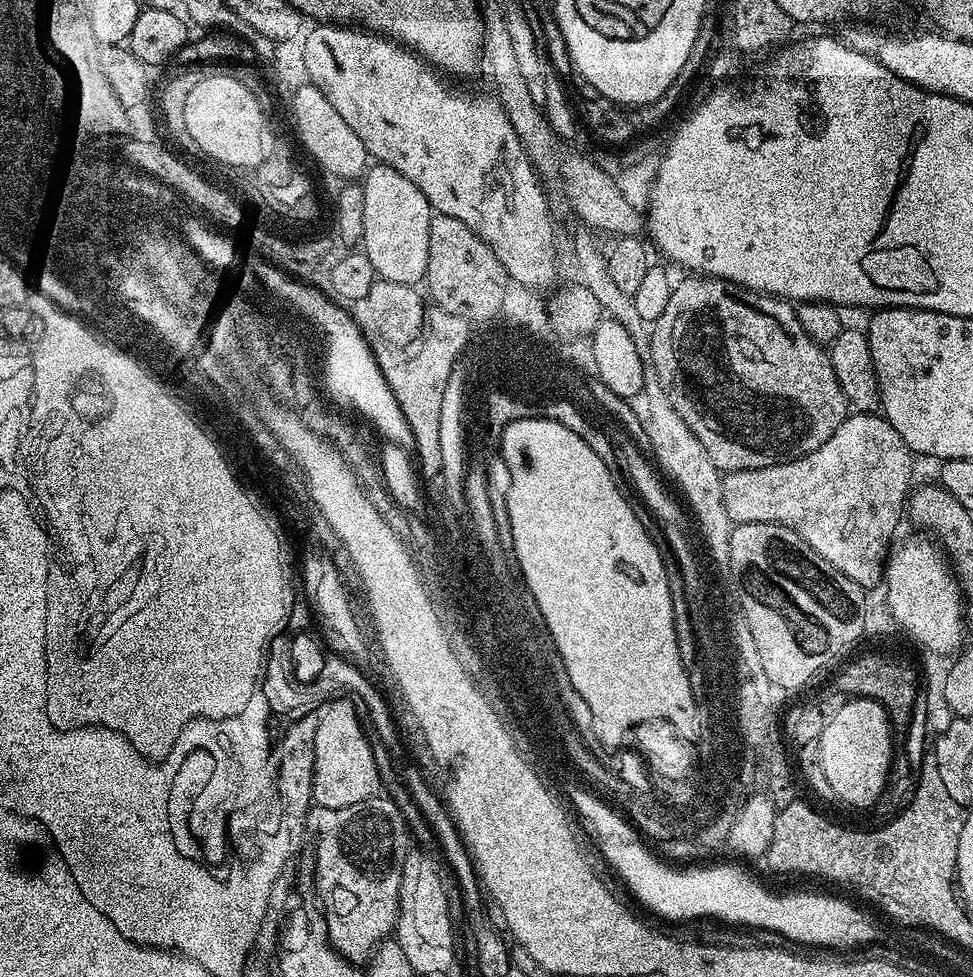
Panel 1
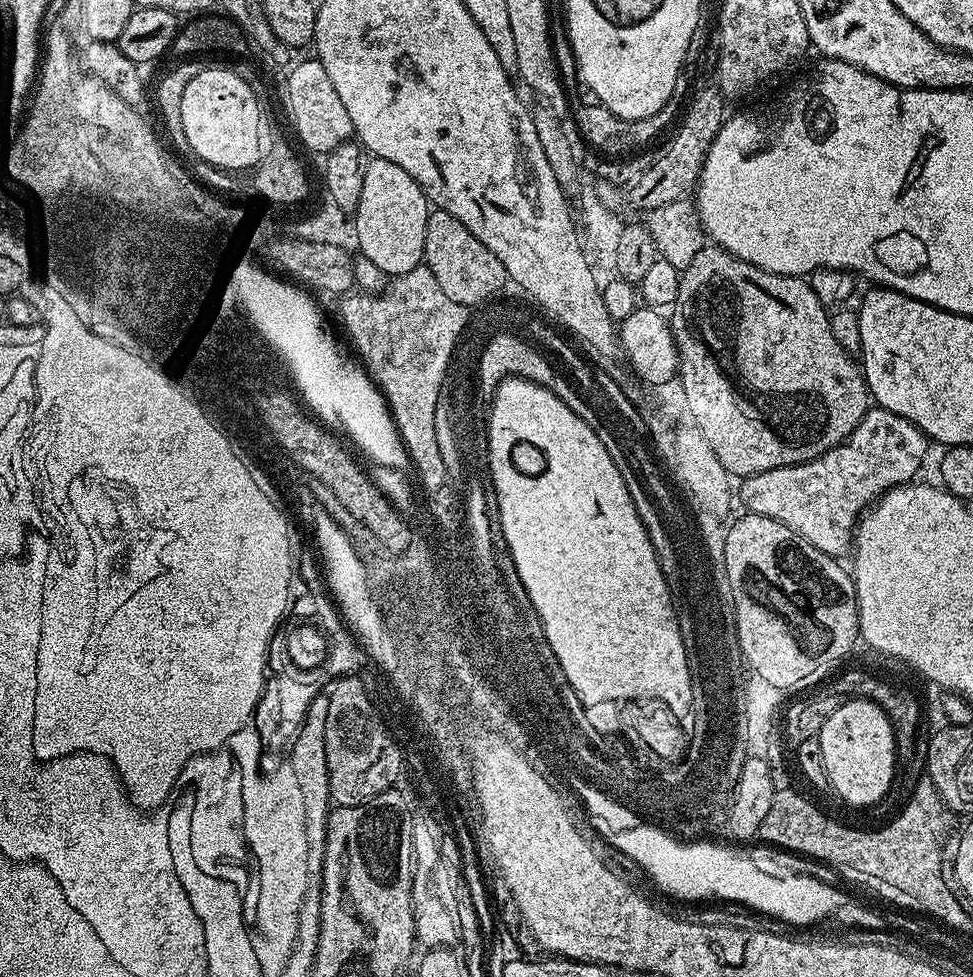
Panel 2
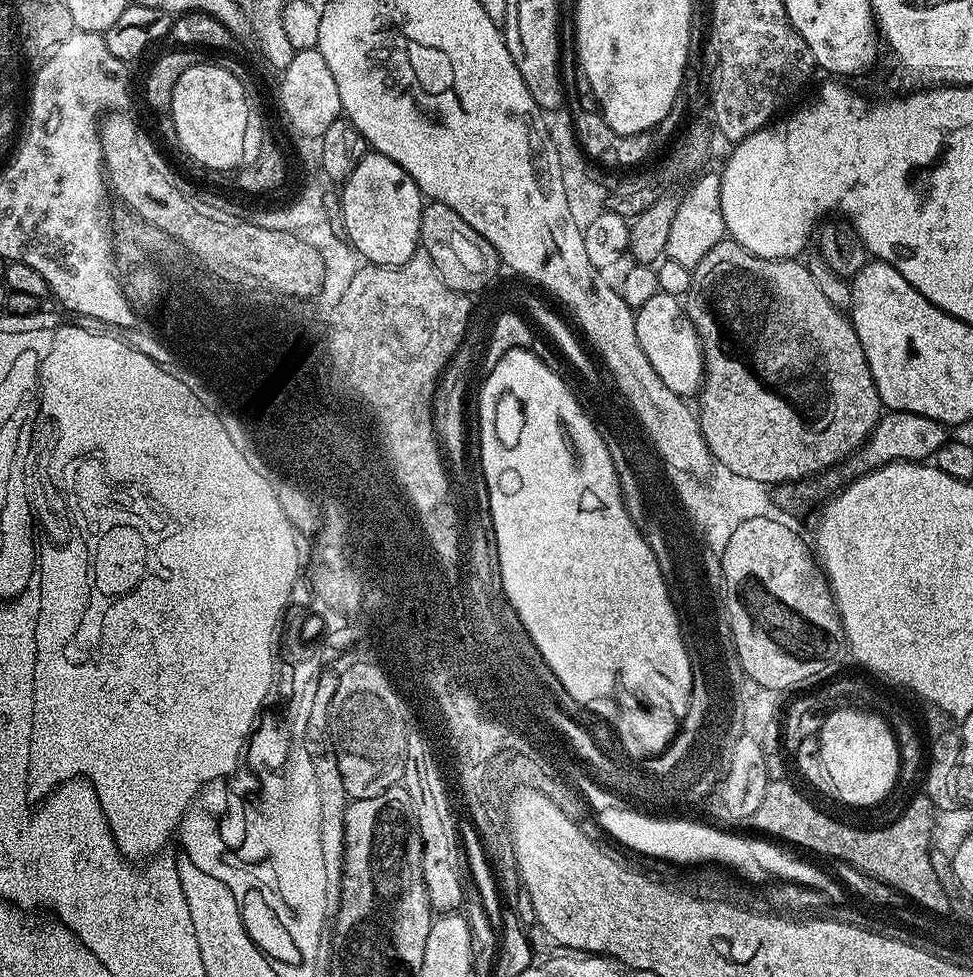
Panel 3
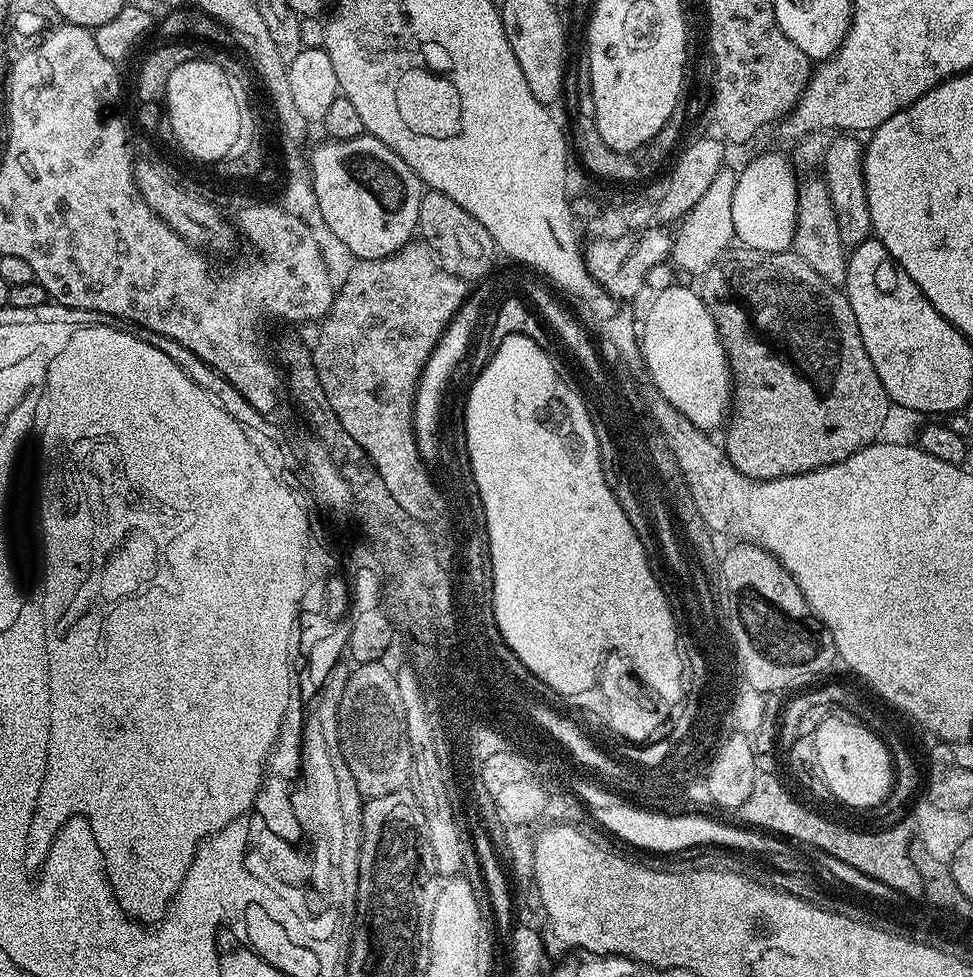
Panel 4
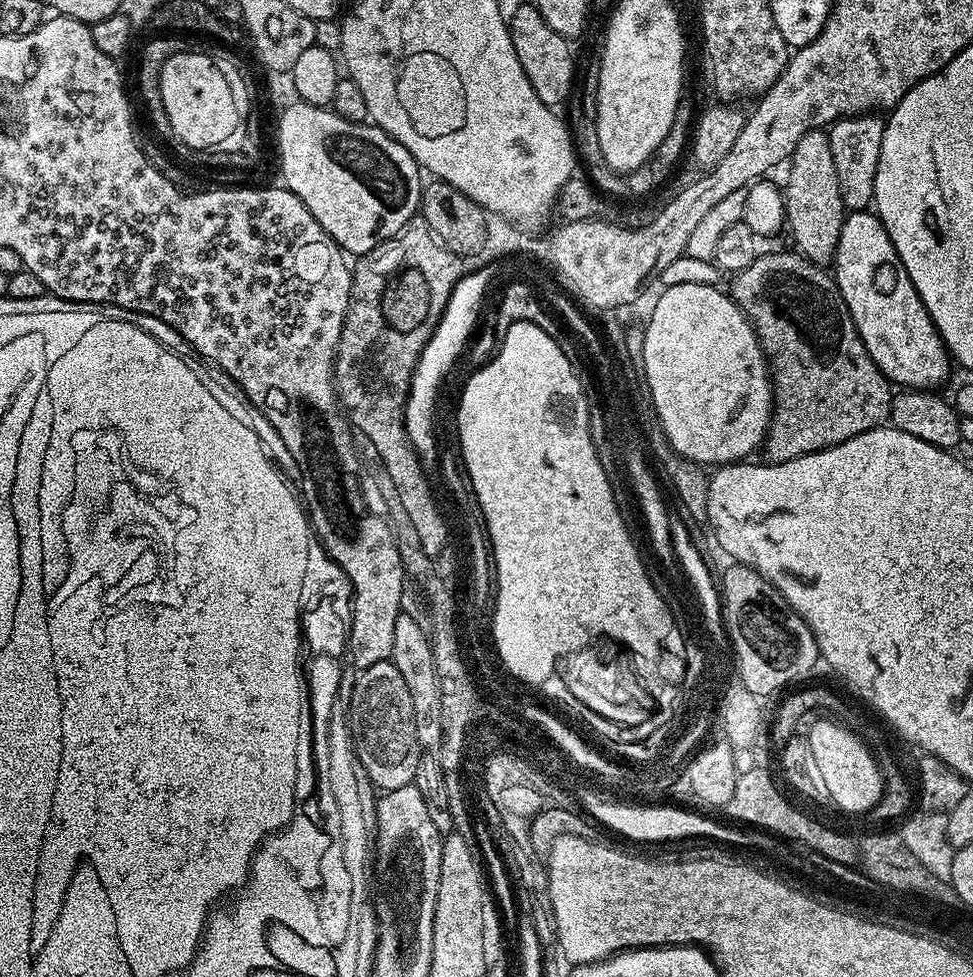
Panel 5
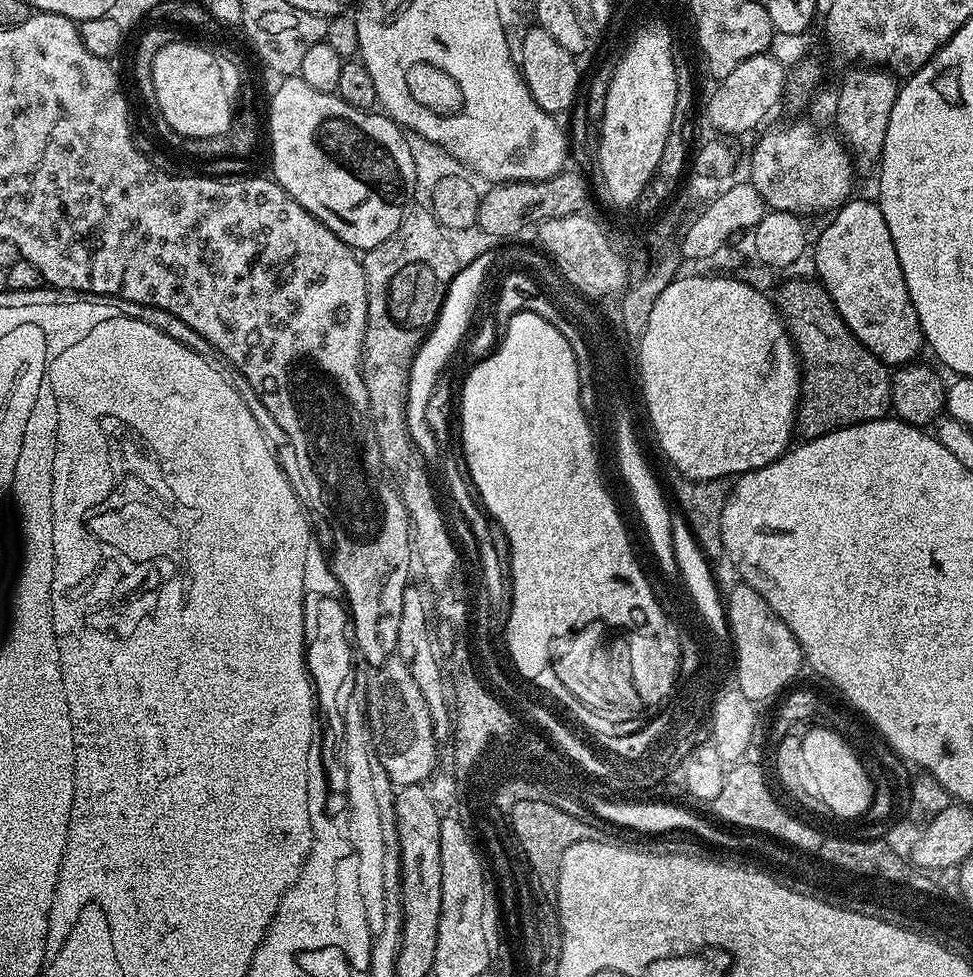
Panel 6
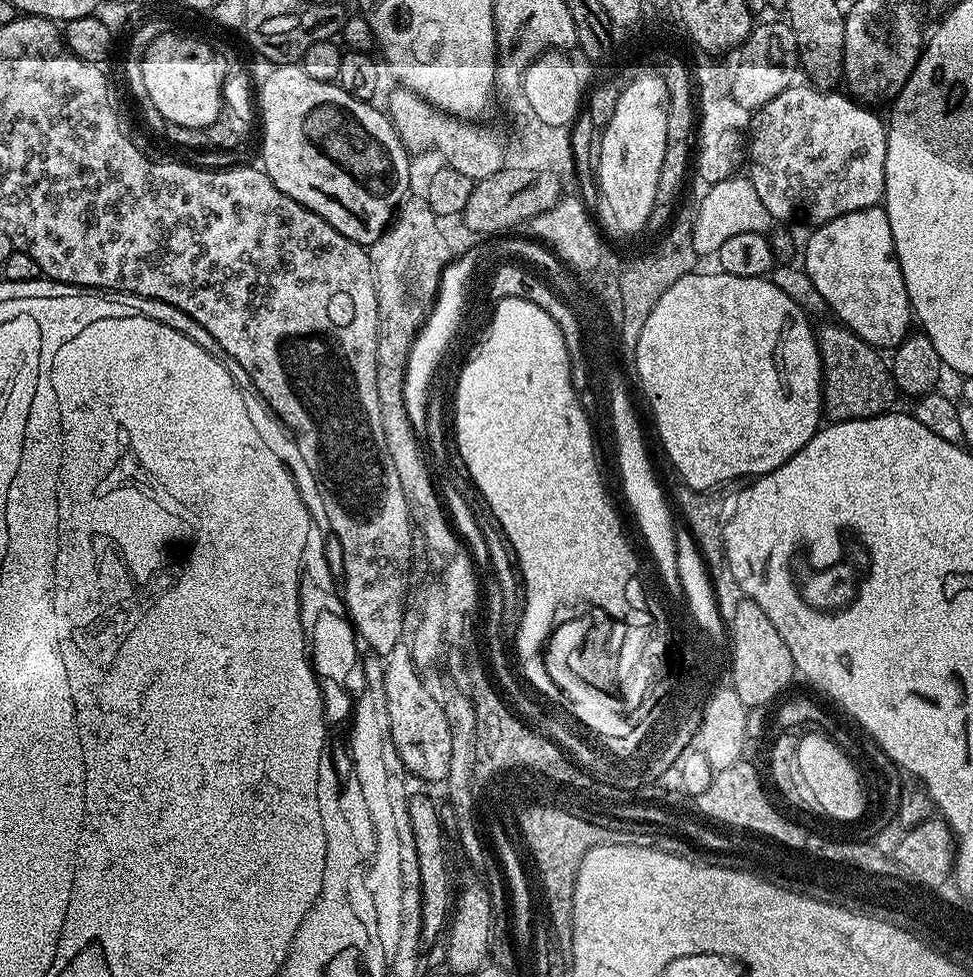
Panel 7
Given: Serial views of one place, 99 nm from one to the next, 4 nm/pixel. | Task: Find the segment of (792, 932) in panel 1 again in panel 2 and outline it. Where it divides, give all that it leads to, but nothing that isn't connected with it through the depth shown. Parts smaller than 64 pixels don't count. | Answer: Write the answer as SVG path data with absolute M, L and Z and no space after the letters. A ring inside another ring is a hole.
M655 825L651 828L636 828L636 832L620 832L622 838L622 850L619 853L621 857L630 858L662 891L668 896L673 896L676 900L729 900L732 904L741 904L744 908L753 908L756 912L761 912L764 916L773 916L776 920L781 920L784 924L820 924L823 920L832 919L837 925L844 920L856 920L856 924L877 925L878 921L873 915L868 915L867 911L860 911L857 907L858 900L851 896L848 897L846 893L840 888L835 888L832 884L827 884L824 880L819 880L816 876L807 876L804 872L795 872L792 868L787 868L784 864L779 864L778 861L772 857L773 849L768 846L759 846L760 848L746 848L750 846L733 846L728 842L709 842L707 839L681 839L677 838L670 832L663 832Z

